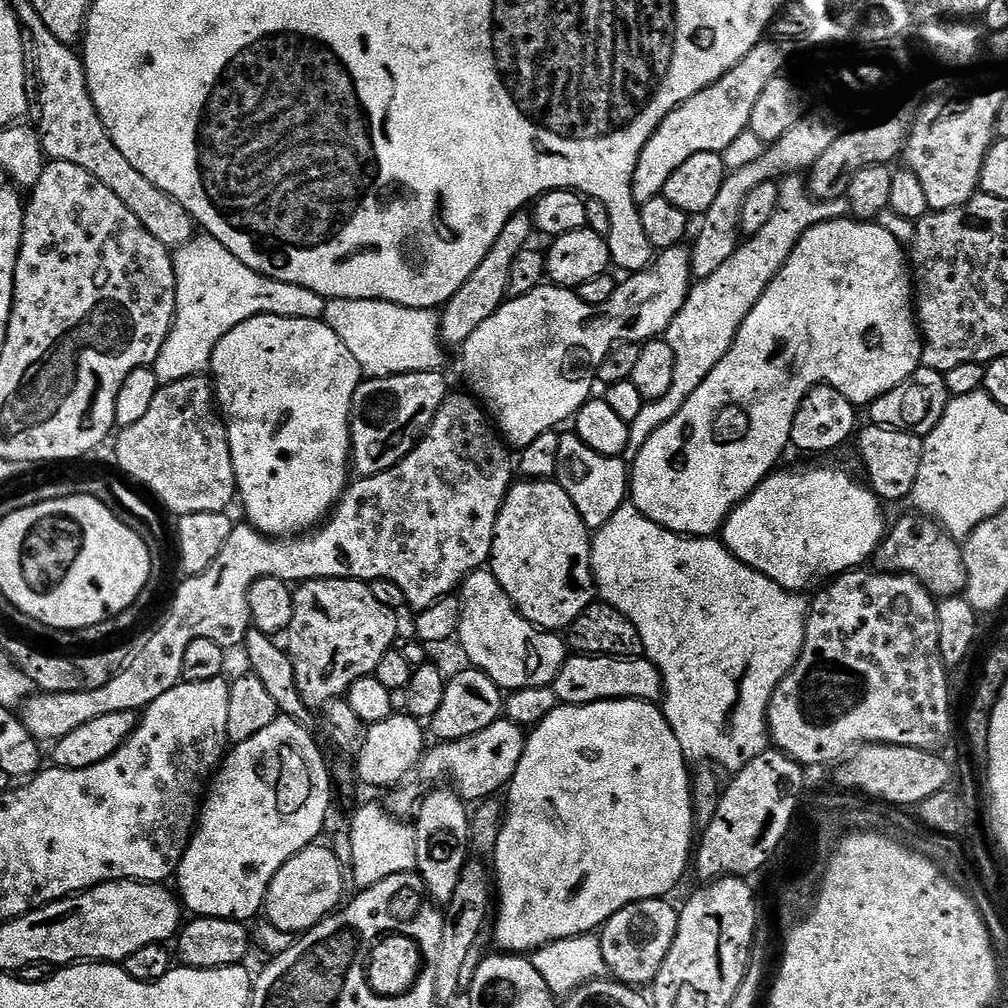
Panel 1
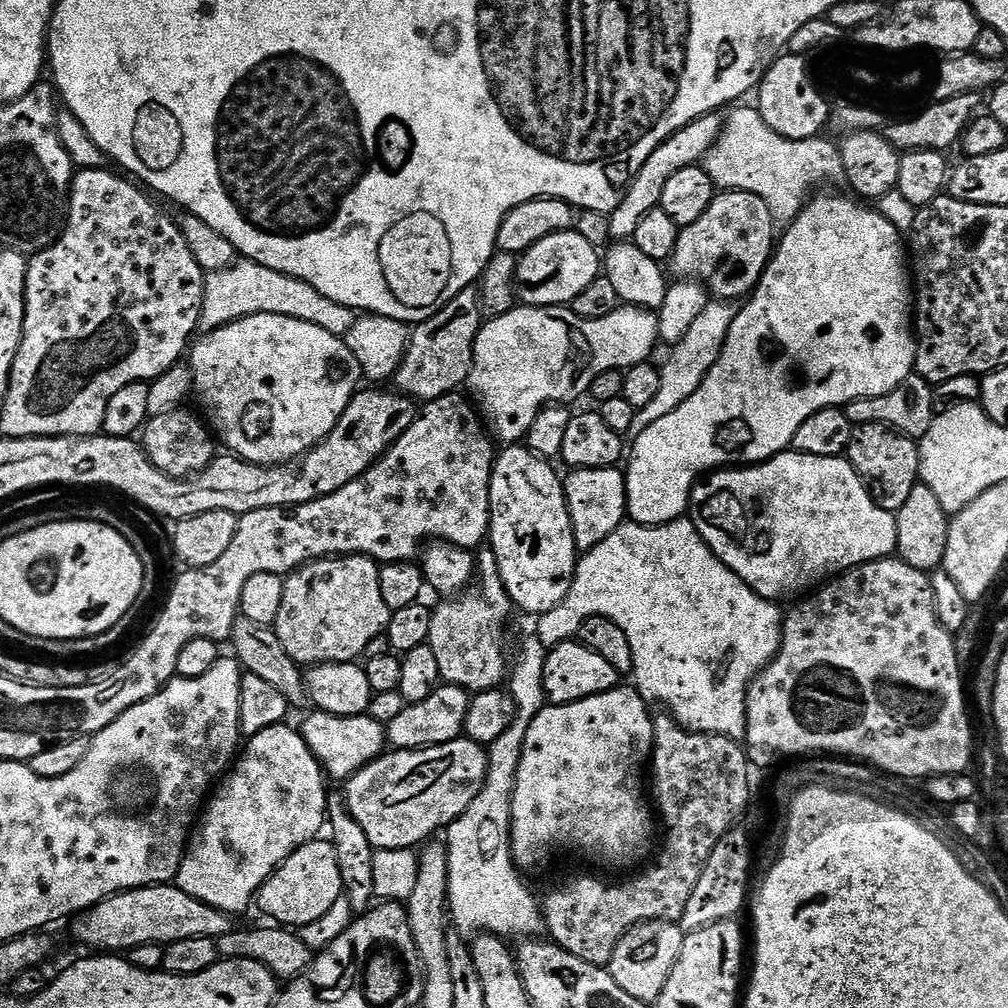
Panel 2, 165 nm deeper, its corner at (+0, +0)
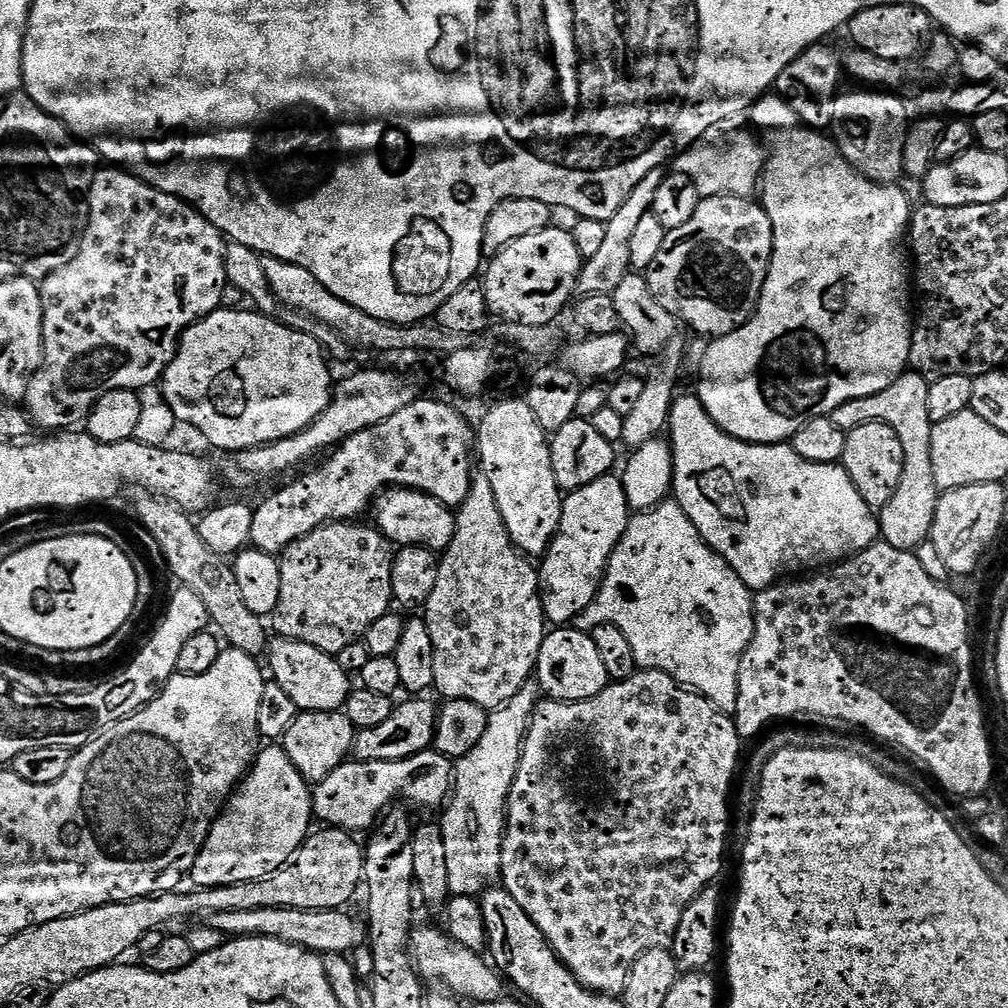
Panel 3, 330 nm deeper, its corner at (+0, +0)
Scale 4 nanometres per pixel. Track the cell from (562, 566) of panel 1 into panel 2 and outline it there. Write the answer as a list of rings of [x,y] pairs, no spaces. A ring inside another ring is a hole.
[[[527,446],[503,450],[492,465],[490,478],[490,547],[513,605],[535,618],[554,610],[570,594],[578,549],[562,476]]]

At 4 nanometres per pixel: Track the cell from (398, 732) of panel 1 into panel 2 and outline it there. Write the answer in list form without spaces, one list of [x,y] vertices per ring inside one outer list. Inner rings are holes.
[[[312,710],[312,713],[305,718],[304,725],[299,725],[298,731],[304,737],[308,749],[316,756],[316,761],[320,763],[321,769],[331,779],[333,776],[340,782],[347,781],[348,777],[355,774],[359,768],[363,768],[371,760],[376,760],[379,756],[384,755],[386,751],[385,725],[379,724],[377,720],[367,714],[362,716],[331,716],[329,712]]]

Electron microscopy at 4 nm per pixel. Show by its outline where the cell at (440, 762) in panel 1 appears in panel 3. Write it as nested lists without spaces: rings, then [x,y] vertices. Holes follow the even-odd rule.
[[[435,750],[419,752],[405,760],[345,762],[339,764],[321,784],[315,785],[312,811],[315,819],[324,820],[320,822],[325,825],[360,834],[363,828],[371,829],[397,802],[439,809],[449,799],[453,788],[453,761]]]

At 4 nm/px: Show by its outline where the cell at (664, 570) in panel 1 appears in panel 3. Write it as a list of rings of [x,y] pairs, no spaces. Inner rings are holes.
[[[665,502],[656,505],[655,508],[633,515],[628,521],[628,528],[622,534],[618,546],[613,550],[611,558],[608,560],[608,568],[604,571],[604,579],[600,582],[600,589],[594,598],[594,602],[576,617],[575,627],[581,630],[591,630],[603,624],[613,624],[626,634],[626,642],[630,642],[630,647],[634,650],[634,658],[641,669],[653,668],[659,672],[665,672],[675,678],[678,684],[691,688],[694,692],[699,692],[705,696],[710,703],[716,705],[722,712],[735,713],[738,702],[738,670],[744,657],[744,652],[750,646],[750,638],[754,634],[754,614],[752,613],[753,593],[738,578],[738,574],[729,566],[716,551],[710,547],[700,536],[700,531],[690,522],[690,518],[684,513],[683,507],[679,503]]]

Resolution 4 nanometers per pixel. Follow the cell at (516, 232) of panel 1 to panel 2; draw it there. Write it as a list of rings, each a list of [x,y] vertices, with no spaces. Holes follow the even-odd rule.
[[[475,287],[463,288],[429,320],[411,329],[404,361],[398,366],[394,384],[403,395],[417,402],[437,400],[455,393],[467,381],[474,358],[474,342],[480,332],[480,293]]]

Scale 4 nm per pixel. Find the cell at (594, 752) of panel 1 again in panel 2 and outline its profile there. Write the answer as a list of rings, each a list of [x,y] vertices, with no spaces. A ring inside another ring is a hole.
[[[624,687],[578,702],[545,706],[530,722],[512,791],[510,847],[521,869],[538,867],[556,851],[577,852],[616,868],[624,868],[647,854],[652,844],[654,808],[646,795],[646,776],[640,773],[640,767],[649,763],[652,754],[654,716],[648,713],[650,705],[635,687]]]

